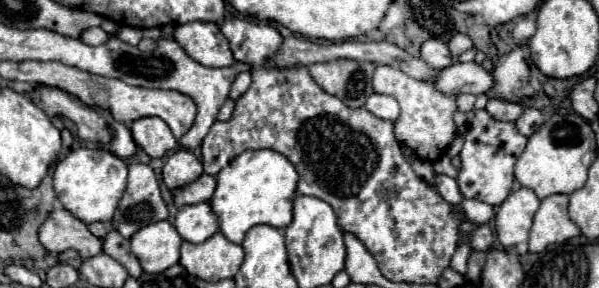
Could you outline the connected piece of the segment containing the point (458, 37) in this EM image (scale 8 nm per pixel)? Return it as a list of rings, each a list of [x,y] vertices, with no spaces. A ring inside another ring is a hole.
[[[457,32],[457,34],[453,34],[453,38],[449,40],[449,50],[451,50],[451,56],[453,56],[453,60],[457,60],[465,50],[469,50],[471,46],[473,46],[473,42],[471,42],[471,38],[469,36],[465,36],[465,34],[461,34],[461,32]]]

